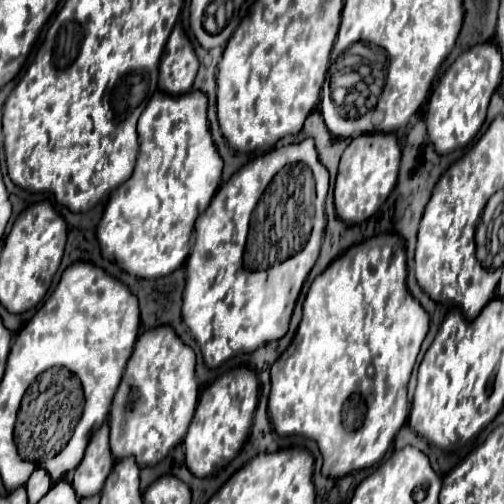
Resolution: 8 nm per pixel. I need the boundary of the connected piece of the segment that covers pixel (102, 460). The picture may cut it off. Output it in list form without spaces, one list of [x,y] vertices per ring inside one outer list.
[[[104,423],[90,439],[86,447],[86,455],[74,471],[72,487],[76,495],[78,497],[98,495],[112,467],[114,467],[114,457],[108,447],[108,423]]]

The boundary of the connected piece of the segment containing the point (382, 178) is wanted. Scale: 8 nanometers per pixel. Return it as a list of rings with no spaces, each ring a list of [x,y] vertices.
[[[364,133],[354,137],[342,155],[336,177],[334,205],[338,217],[348,225],[358,225],[370,219],[394,189],[398,167],[400,167],[400,145],[394,133]]]

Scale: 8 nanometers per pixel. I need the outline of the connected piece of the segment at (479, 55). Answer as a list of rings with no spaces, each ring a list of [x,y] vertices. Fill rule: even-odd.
[[[492,43],[474,45],[446,69],[430,95],[426,111],[426,135],[438,155],[448,155],[456,149],[462,149],[476,137],[482,123],[486,121],[490,97],[500,85],[500,71],[502,57],[498,47]]]

